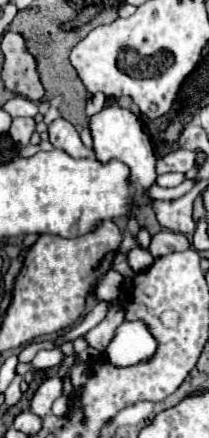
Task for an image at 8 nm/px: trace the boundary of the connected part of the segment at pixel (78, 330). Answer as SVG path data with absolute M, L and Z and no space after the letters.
M100 301L88 315L86 315L86 319L82 319L82 323L80 325L76 325L70 333L66 333L64 337L58 337L56 339L56 343L60 345L60 343L64 343L64 341L74 341L76 337L82 337L82 335L86 335L92 327L96 327L104 317L106 317L106 313L108 313L108 303L104 303L104 301Z

